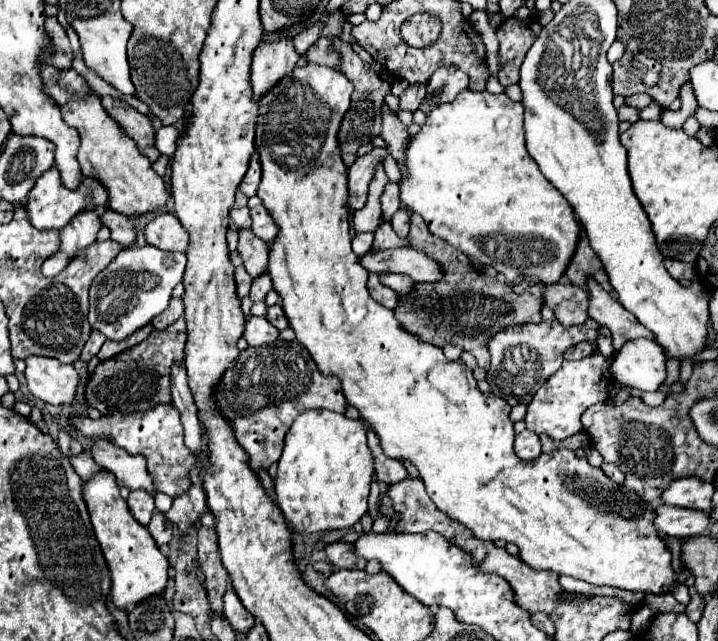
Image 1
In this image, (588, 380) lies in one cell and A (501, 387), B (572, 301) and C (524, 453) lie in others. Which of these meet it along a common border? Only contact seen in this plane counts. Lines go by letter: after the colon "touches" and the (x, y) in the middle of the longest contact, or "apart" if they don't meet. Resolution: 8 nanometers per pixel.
A: touches (544, 382)
B: apart
C: touches (533, 431)

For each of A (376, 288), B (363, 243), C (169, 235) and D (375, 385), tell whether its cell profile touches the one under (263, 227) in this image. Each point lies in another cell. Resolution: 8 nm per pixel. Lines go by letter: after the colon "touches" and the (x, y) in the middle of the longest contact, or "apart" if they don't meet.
A: apart
B: apart
C: apart
D: touches (273, 220)

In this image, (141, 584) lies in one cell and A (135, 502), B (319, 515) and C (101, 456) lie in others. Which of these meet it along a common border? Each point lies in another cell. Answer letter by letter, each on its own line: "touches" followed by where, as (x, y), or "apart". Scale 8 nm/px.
A: touches (133, 515)
B: apart
C: touches (114, 477)

